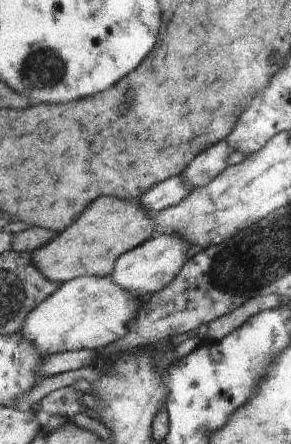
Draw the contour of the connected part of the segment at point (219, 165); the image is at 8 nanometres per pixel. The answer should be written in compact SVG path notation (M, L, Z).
M226 140L216 143L191 161L191 164L184 169L182 178L192 186L206 186L222 170L228 168L228 156L232 151L233 149L226 144Z

